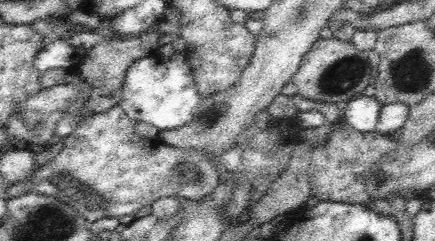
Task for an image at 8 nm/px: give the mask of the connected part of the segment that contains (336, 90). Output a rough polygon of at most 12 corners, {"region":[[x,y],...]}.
{"region":[[316,41],[291,79],[300,97],[347,103],[368,85],[369,53]]}

